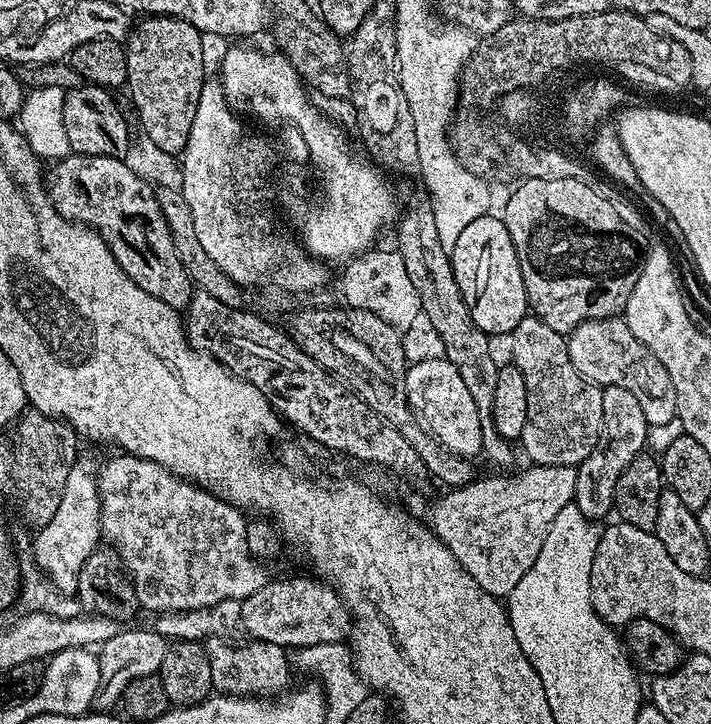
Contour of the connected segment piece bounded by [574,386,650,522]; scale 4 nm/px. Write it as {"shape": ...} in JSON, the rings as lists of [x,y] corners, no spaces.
{"shape":[[[622,386],[603,389],[600,437],[594,451],[576,468],[574,503],[578,506],[578,510],[582,510],[582,514],[588,516],[588,519],[600,522],[607,512],[613,511],[618,478],[622,478],[622,470],[626,470],[626,466],[630,466],[630,462],[634,462],[634,458],[645,451],[649,427],[638,398],[634,398],[630,390],[622,390]]]}

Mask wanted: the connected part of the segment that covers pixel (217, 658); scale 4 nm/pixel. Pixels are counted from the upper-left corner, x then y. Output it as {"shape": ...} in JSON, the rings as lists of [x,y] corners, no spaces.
{"shape":[[[210,636],[206,641],[206,647],[208,649],[208,657],[210,658],[210,678],[212,679],[213,689],[220,694],[243,694],[246,696],[255,696],[257,698],[275,698],[285,691],[289,687],[288,684],[288,664],[290,668],[290,660],[286,657],[285,649],[279,648],[276,644],[270,642],[262,642],[261,640],[248,640],[247,642],[240,642],[244,644],[231,644],[231,639],[223,636]]]}

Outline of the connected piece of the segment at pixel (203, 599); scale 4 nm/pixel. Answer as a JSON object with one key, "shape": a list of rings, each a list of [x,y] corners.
{"shape":[[[127,454],[116,455],[120,456],[99,465],[96,477],[96,485],[100,491],[100,534],[110,547],[120,555],[120,563],[128,579],[132,581],[134,590],[138,594],[138,602],[145,613],[148,611],[152,612],[151,614],[163,614],[165,612],[202,610],[206,606],[214,606],[223,600],[245,600],[250,598],[250,594],[258,594],[258,590],[262,590],[262,586],[266,583],[265,565],[248,553],[246,546],[248,520],[241,509],[226,503],[217,493],[199,484],[193,484],[191,480],[184,480],[181,476],[176,476],[170,470],[166,470],[154,462]]]}

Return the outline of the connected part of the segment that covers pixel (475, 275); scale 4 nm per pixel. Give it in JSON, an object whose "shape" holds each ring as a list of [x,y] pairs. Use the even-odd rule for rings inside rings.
{"shape":[[[489,214],[474,218],[474,222],[463,230],[454,242],[450,253],[454,278],[462,298],[470,310],[470,318],[478,330],[482,330],[489,338],[507,337],[529,315],[530,309],[526,298],[526,282],[522,282],[522,266],[518,266],[518,254],[514,250],[514,242],[510,238],[510,230],[506,230],[503,219],[499,215]]]}

